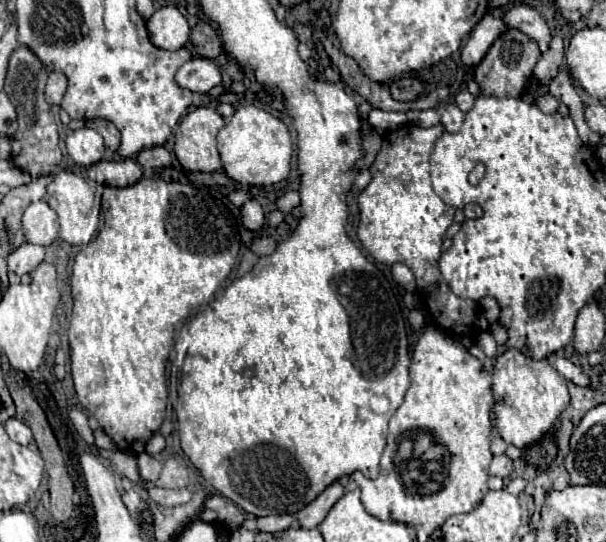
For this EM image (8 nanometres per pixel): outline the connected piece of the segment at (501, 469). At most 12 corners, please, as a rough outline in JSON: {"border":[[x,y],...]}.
{"border":[[506,454],[492,458],[490,474],[508,478],[514,462]]}

